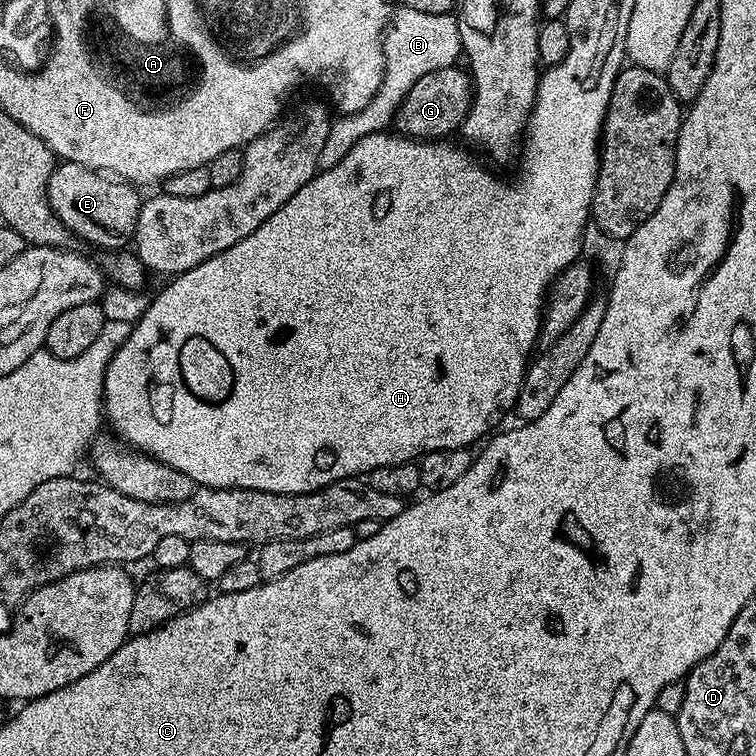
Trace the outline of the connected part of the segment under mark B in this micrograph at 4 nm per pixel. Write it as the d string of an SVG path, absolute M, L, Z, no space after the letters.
M400 8L389 19L388 26L384 30L384 77L382 86L374 94L374 98L367 108L341 115L333 119L330 126L330 134L326 134L326 142L322 145L322 154L318 154L318 169L325 172L354 147L354 142L366 138L366 134L383 132L393 127L396 112L400 103L406 98L410 86L422 78L422 74L430 74L434 70L451 68L461 59L460 46L460 22L452 14L422 14L422 10L410 10Z

